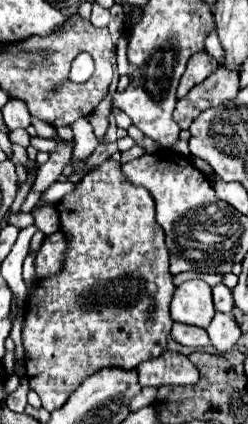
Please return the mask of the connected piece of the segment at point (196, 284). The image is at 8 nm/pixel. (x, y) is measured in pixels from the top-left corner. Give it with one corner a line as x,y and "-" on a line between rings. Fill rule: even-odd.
200,278
188,280
174,290
174,298
170,304
172,320
206,328
214,312
216,310
212,304
212,288

